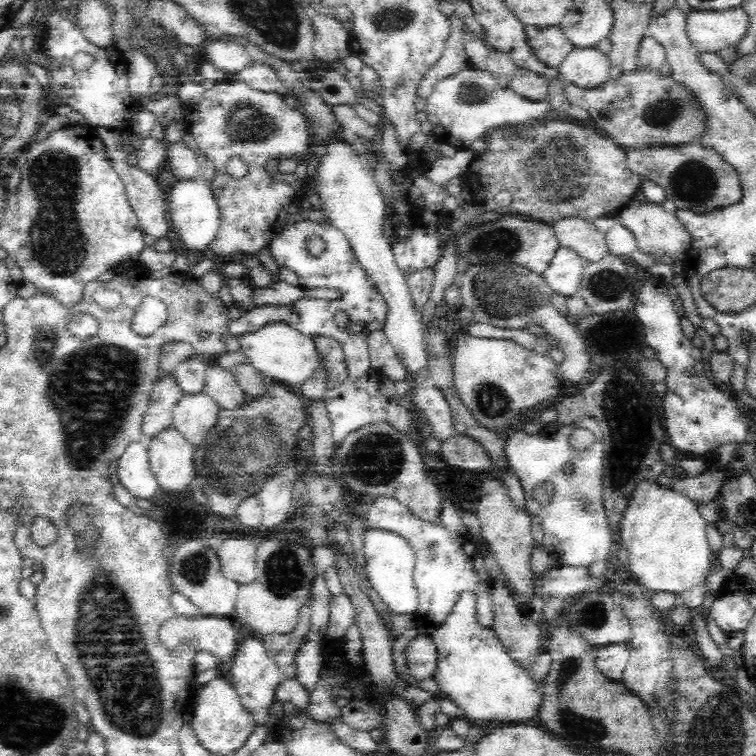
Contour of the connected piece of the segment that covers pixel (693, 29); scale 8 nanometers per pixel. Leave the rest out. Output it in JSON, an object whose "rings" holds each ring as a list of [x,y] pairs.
{"rings":[[[742,8],[726,12],[690,12],[688,40],[702,54],[720,54],[730,46],[738,46],[748,30],[748,18]]]}

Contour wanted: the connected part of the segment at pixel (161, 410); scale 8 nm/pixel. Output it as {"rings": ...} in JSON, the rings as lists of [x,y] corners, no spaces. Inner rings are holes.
{"rings":[[[160,378],[160,382],[154,388],[150,408],[142,420],[140,432],[142,440],[156,440],[160,434],[168,432],[172,428],[172,412],[178,406],[178,402],[184,398],[182,390],[176,386],[174,378]]]}

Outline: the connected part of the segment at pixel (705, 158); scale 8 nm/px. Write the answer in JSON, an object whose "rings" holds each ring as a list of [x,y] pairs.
{"rings":[[[690,142],[688,146],[680,148],[648,148],[626,152],[628,154],[628,170],[638,174],[640,178],[656,184],[664,190],[664,200],[660,206],[664,210],[678,214],[678,212],[694,212],[694,214],[712,214],[714,210],[730,208],[742,202],[742,180],[738,172],[724,160],[724,156],[708,146],[698,142]]]}

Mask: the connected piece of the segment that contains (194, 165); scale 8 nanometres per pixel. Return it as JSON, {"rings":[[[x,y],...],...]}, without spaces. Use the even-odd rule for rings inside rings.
{"rings":[[[176,140],[174,144],[168,144],[168,162],[172,166],[174,178],[178,180],[202,178],[200,176],[202,158],[194,150],[190,150],[184,140]]]}

